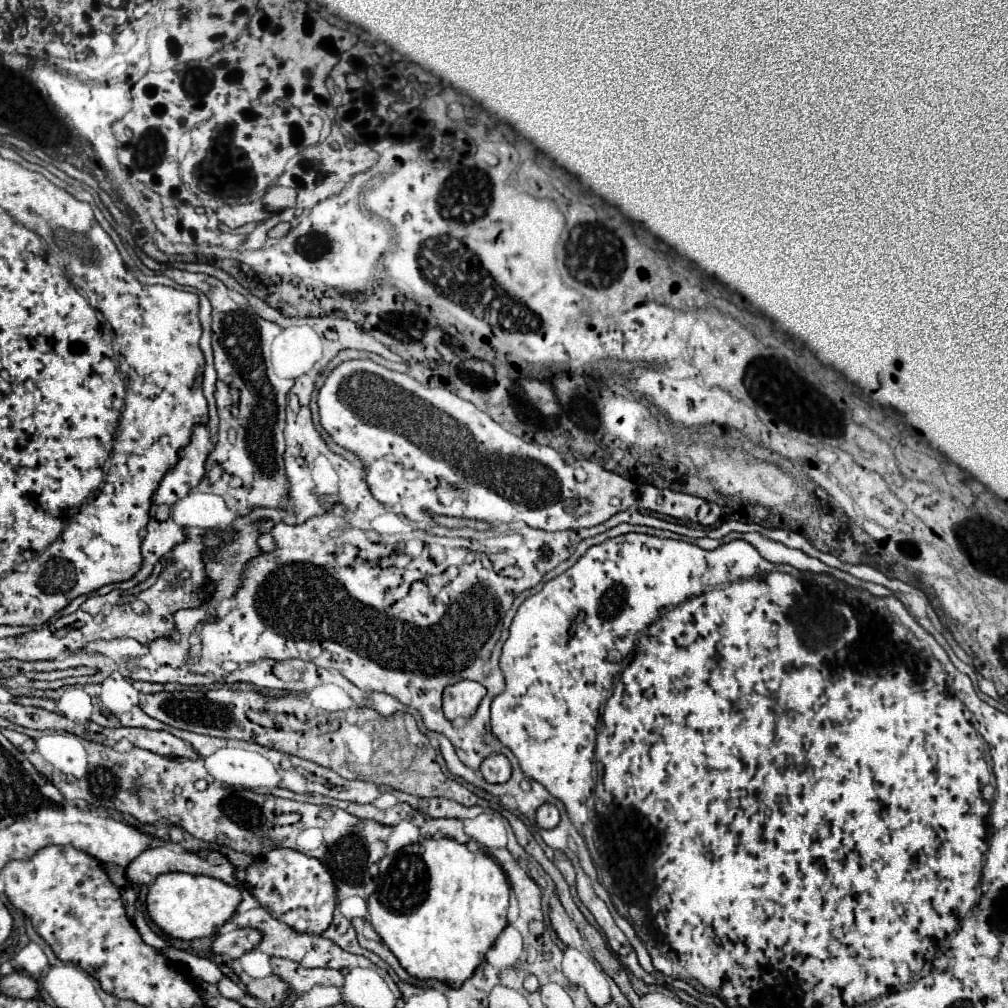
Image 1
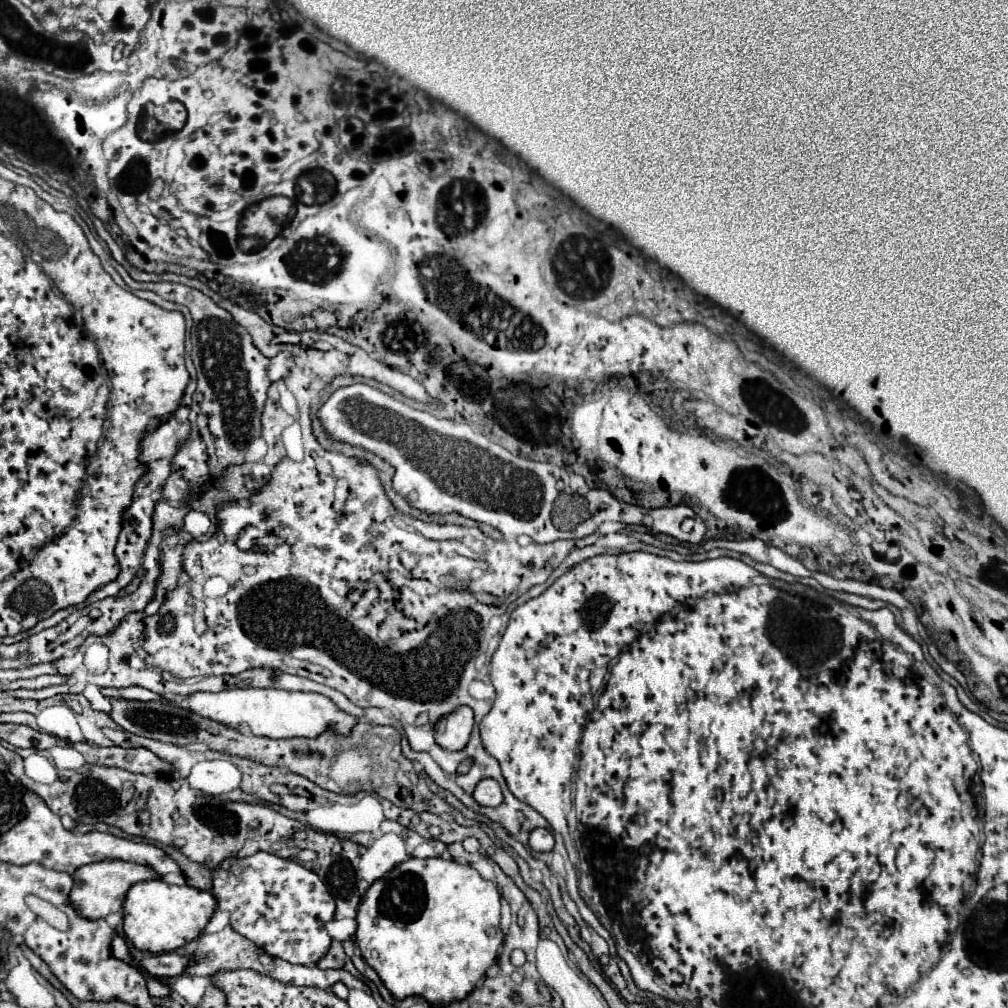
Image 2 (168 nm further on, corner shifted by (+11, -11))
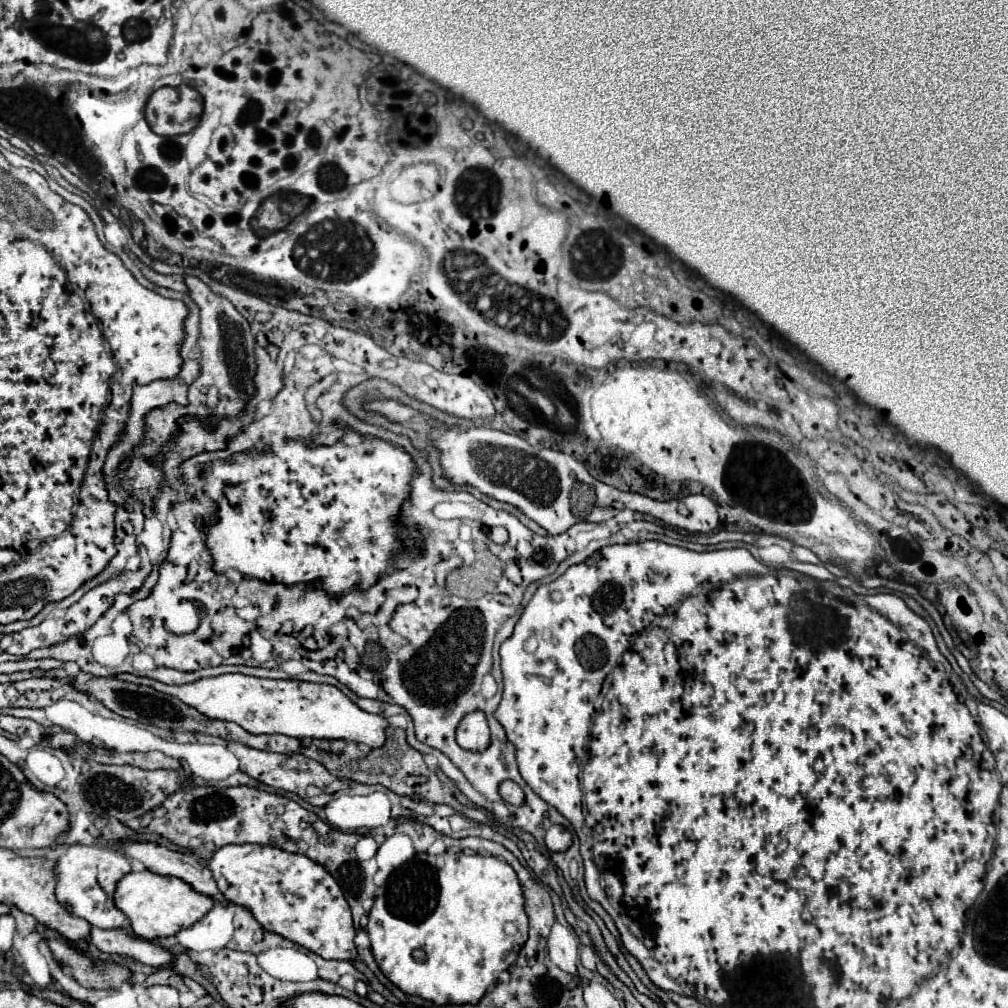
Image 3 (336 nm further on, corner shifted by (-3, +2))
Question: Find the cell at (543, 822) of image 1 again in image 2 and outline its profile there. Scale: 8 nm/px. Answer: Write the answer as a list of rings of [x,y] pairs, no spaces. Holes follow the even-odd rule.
[[[539,827],[539,829],[533,831],[531,837],[529,837],[529,847],[531,847],[533,851],[545,853],[545,851],[551,851],[553,845],[555,845],[555,841],[553,841],[553,835],[551,835],[549,829],[541,829],[541,827]]]

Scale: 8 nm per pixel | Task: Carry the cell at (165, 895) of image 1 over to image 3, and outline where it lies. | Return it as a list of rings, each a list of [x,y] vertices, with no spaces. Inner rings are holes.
[[[141,870],[141,872],[129,872],[119,880],[115,890],[115,904],[129,918],[133,932],[139,938],[155,940],[155,938],[173,936],[179,930],[193,926],[213,908],[215,902],[211,902],[207,894],[191,890],[191,886],[187,886],[187,882],[183,882],[181,878],[171,878],[149,870]]]

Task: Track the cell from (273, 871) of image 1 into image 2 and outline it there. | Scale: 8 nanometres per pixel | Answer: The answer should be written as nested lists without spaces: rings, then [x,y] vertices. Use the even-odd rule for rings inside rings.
[[[257,853],[243,859],[239,857],[225,859],[213,869],[211,875],[213,875],[211,893],[217,899],[217,909],[227,911],[231,917],[231,927],[249,941],[253,941],[267,955],[297,965],[317,965],[327,955],[331,947],[331,937],[327,935],[325,925],[335,915],[335,901],[329,895],[323,881],[313,871],[305,869],[295,861],[281,859],[277,855]]]

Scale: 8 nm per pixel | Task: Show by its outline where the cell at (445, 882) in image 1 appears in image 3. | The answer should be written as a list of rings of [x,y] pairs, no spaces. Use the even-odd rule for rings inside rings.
[[[445,852],[443,856],[417,854],[411,858],[377,892],[367,924],[371,950],[383,974],[405,994],[415,994],[435,1004],[477,1004],[497,976],[517,960],[527,940],[527,930],[523,892],[515,870],[497,856],[469,856],[463,852]],[[413,950],[423,950],[425,960],[415,960]]]

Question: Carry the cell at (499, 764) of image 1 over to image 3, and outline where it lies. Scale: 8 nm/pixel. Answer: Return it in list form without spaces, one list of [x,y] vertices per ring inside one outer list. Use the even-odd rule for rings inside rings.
[[[511,780],[499,784],[499,794],[501,794],[501,798],[503,798],[505,802],[509,802],[509,804],[521,804],[523,798],[525,798],[523,790],[519,788],[519,784],[515,784],[515,782],[511,782]]]

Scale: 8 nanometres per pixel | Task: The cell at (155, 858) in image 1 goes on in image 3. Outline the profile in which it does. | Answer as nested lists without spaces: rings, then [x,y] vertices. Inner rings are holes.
[[[71,844],[67,846],[65,854],[57,860],[55,866],[59,874],[57,882],[57,900],[63,904],[69,904],[69,910],[85,918],[97,928],[109,930],[109,928],[129,928],[127,916],[115,906],[115,886],[117,882],[131,872],[131,860],[127,856],[117,854],[111,848],[103,846],[87,846],[87,844]]]

